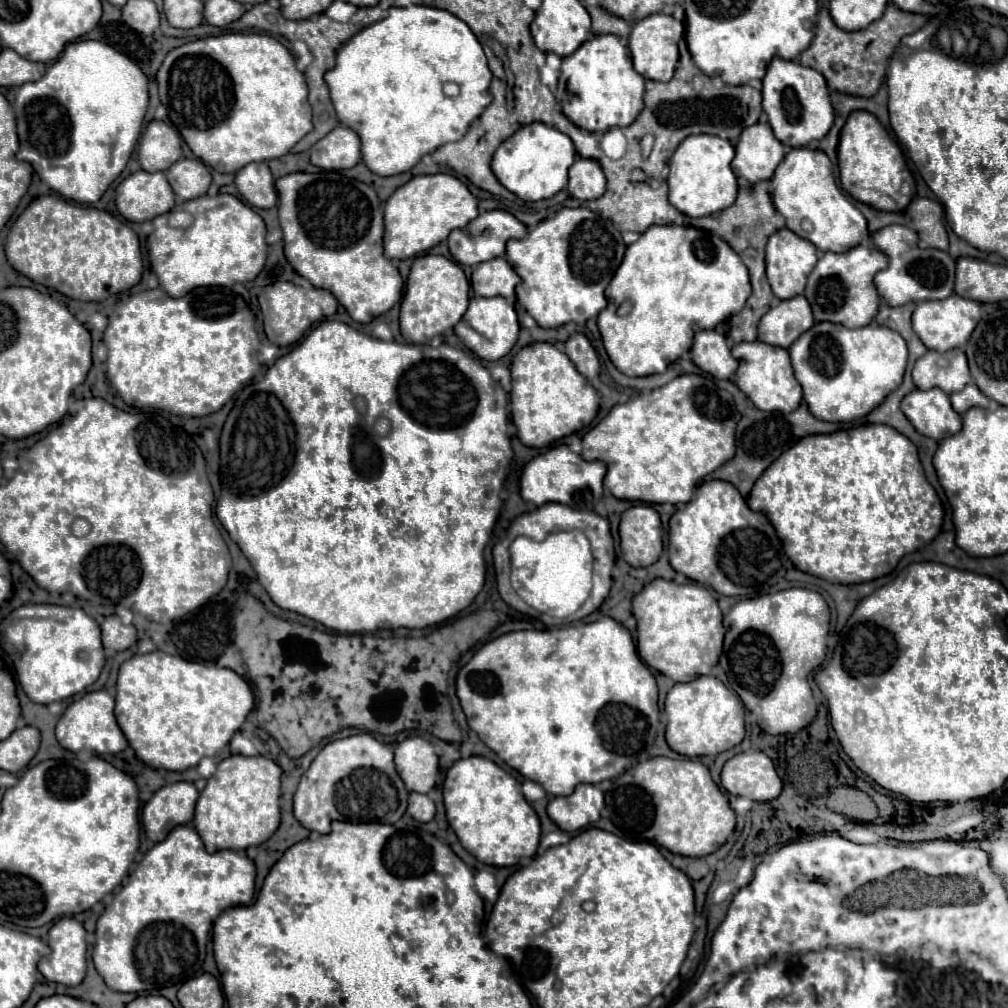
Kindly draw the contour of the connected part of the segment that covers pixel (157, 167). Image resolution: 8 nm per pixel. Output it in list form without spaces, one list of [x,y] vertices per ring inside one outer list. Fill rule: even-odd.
[[[152,120],[142,132],[138,160],[146,172],[164,172],[182,156],[180,134],[172,124]]]

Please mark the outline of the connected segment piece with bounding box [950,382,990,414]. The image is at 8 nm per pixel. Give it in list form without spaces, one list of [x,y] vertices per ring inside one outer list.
[[[968,384],[964,390],[950,394],[950,402],[958,414],[964,414],[970,406],[980,406],[980,408],[990,408],[990,398],[984,396],[976,384]]]

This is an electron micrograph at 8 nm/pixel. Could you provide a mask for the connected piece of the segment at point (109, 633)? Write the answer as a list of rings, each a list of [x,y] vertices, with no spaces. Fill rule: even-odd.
[[[108,616],[102,622],[102,644],[112,650],[126,650],[136,644],[136,628],[122,624],[118,616]]]

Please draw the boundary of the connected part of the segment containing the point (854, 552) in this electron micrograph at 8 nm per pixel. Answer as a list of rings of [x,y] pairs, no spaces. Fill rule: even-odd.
[[[866,424],[798,440],[756,480],[748,506],[768,516],[794,566],[836,584],[860,584],[890,574],[904,554],[930,544],[942,526],[942,504],[928,484],[916,446],[884,424]]]

